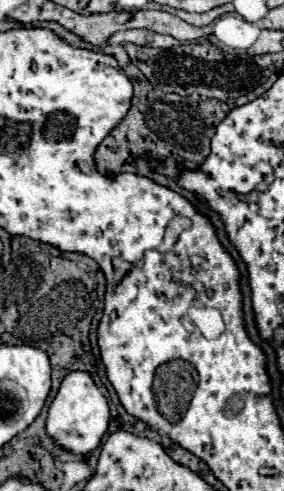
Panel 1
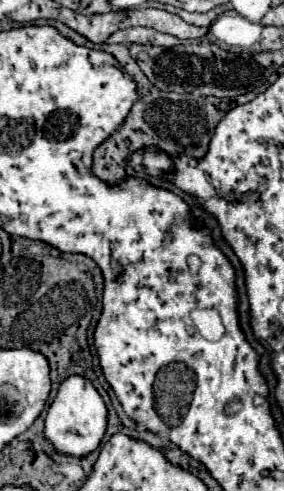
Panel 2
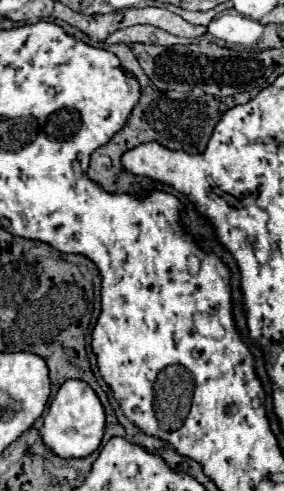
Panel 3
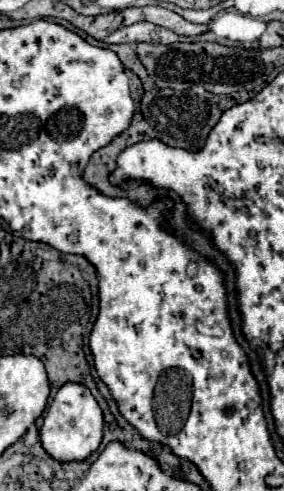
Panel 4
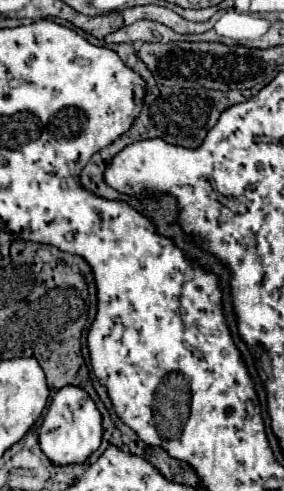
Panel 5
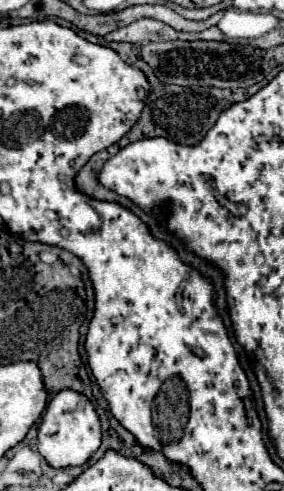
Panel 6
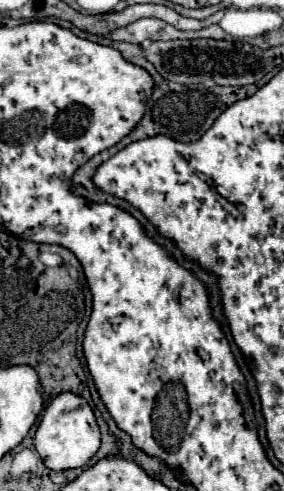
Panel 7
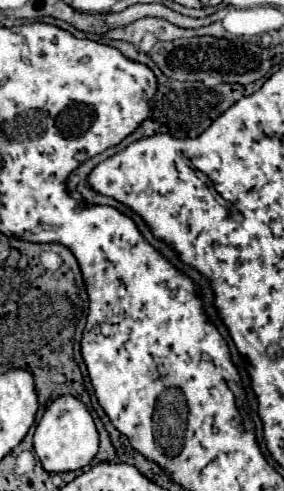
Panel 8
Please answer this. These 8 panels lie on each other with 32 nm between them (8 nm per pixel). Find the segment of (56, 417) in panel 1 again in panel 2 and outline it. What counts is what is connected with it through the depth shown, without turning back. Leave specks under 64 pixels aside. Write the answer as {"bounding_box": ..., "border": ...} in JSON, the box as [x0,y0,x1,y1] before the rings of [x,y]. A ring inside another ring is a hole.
{"bounding_box":[44,376,108,456],"border":[[[70,376],[60,384],[58,394],[48,408],[44,438],[60,454],[88,456],[100,446],[100,440],[106,432],[106,416],[108,416],[106,404],[102,396],[96,392],[96,388],[82,376]]]}

